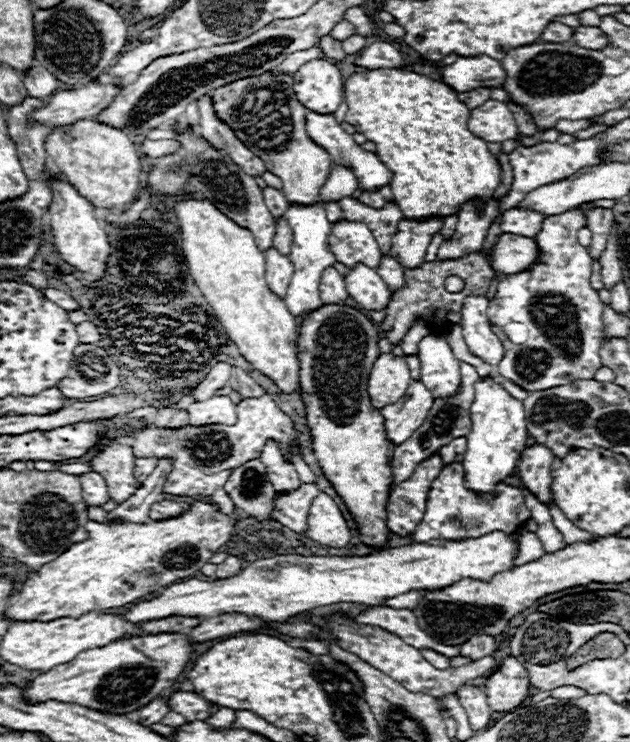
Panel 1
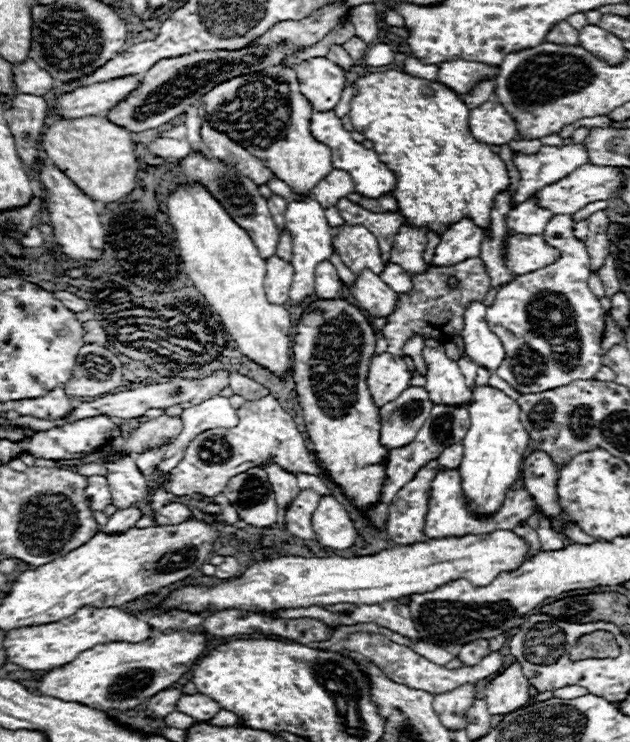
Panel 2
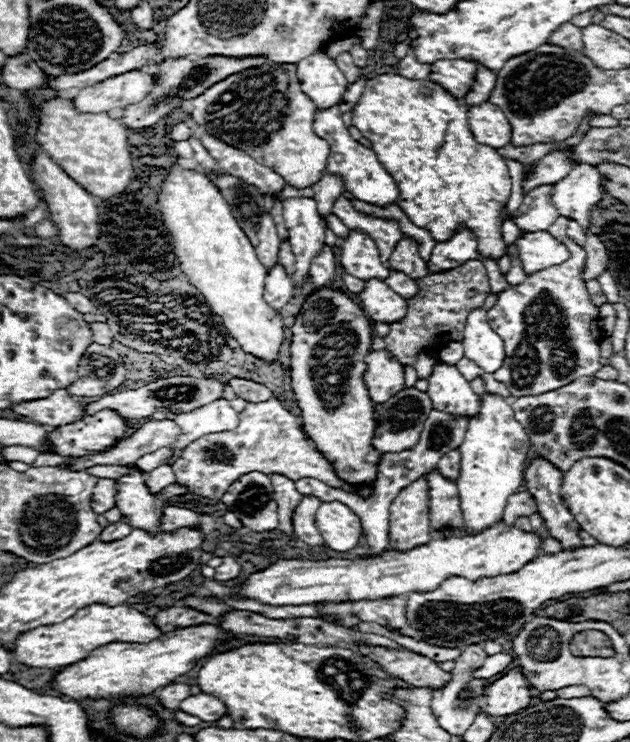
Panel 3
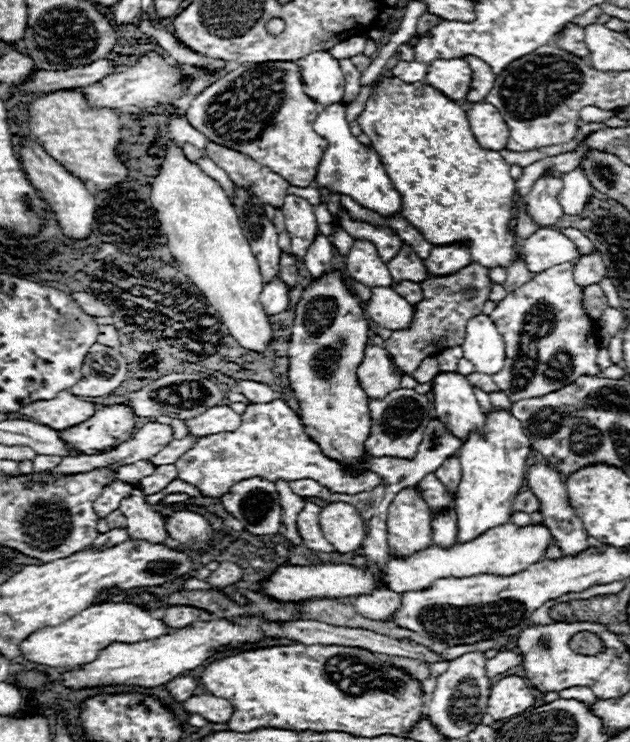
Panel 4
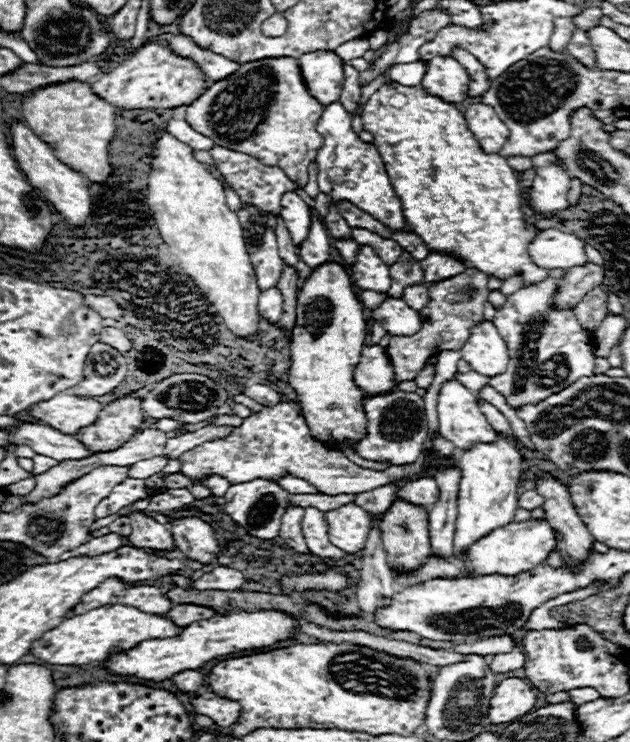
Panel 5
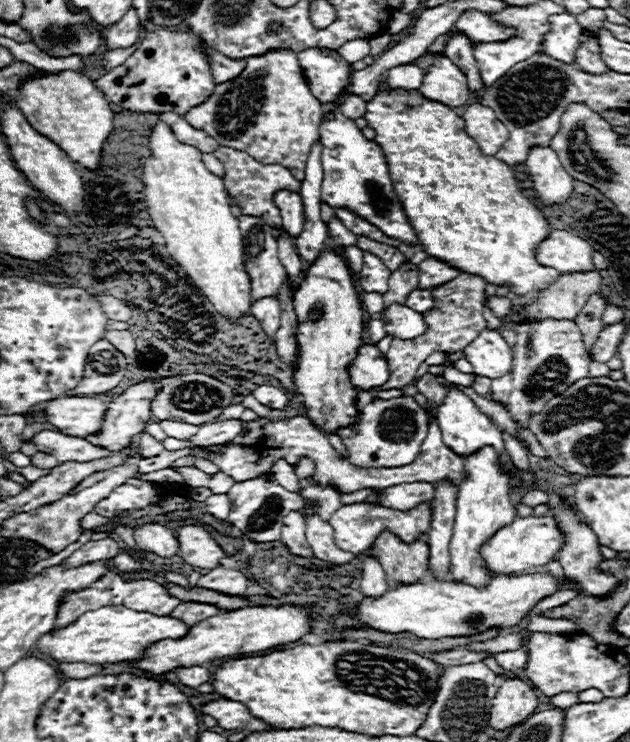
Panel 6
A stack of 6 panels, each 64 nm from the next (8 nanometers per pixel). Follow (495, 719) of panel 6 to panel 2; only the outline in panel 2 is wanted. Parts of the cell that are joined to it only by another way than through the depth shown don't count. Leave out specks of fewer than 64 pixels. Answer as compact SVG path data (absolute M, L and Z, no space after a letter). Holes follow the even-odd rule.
M518 662L508 666L484 690L488 712L504 716L522 708L530 700L528 688L530 688L530 682L524 676L522 666Z

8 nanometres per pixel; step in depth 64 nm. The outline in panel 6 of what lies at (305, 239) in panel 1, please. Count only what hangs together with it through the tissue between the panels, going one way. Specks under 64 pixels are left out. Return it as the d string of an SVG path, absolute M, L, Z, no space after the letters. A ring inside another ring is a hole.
M278 190L274 194L274 204L280 210L282 216L282 226L284 230L296 238L302 232L302 224L304 224L304 216L302 216L302 200L296 192L290 190Z

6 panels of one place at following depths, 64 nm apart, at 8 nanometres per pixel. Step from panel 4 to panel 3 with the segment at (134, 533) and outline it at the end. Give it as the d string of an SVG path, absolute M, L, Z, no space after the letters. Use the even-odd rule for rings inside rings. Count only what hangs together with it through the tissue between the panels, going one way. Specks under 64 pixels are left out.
M132 472L130 476L124 476L116 482L118 482L116 506L124 516L128 516L130 526L136 530L146 530L148 534L160 532L162 524L160 514L154 508L154 496L148 492L144 476Z

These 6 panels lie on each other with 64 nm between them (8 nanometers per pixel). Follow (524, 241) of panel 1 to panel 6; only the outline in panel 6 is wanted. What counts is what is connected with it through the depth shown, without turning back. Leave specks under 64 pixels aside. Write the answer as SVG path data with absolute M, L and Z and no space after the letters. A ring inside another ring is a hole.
M552 230L550 236L536 250L536 258L542 266L550 266L560 272L590 272L590 270L594 270L596 266L592 262L592 254L594 254L594 248L586 240L574 236L572 232L566 232L566 230Z

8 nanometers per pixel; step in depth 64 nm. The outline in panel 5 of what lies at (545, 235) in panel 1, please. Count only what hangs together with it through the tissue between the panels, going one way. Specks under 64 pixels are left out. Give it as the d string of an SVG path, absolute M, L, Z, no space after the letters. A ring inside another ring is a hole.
M552 270L546 282L520 288L508 296L504 308L496 312L494 326L510 346L510 366L506 374L494 376L490 386L500 392L514 410L526 404L538 404L558 390L564 390L578 378L594 374L594 346L580 328L574 310L550 310L550 300L556 292L556 280L564 274L566 270Z

